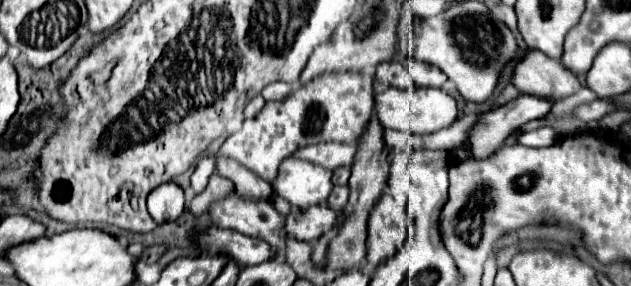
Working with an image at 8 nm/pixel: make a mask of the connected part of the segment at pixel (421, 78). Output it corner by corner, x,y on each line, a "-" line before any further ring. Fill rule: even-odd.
406,58
404,66
408,68
410,78
418,88
440,88
446,82
444,72
440,72
438,68
432,68
432,64
420,64

